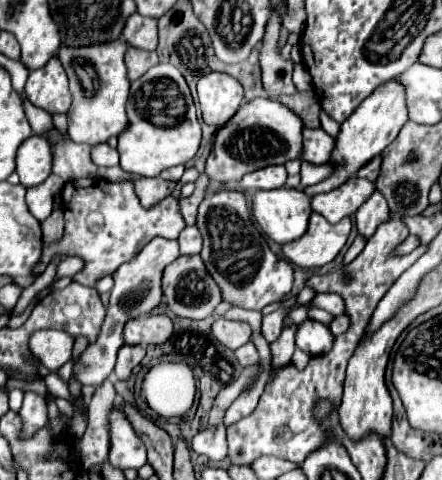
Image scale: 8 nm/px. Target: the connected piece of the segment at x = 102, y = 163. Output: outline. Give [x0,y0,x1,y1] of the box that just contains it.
[91,143,119,167]

